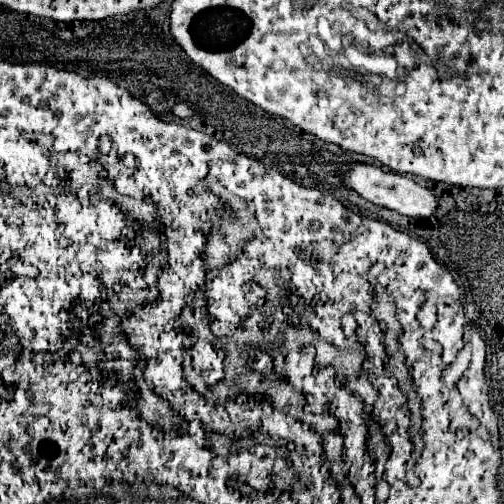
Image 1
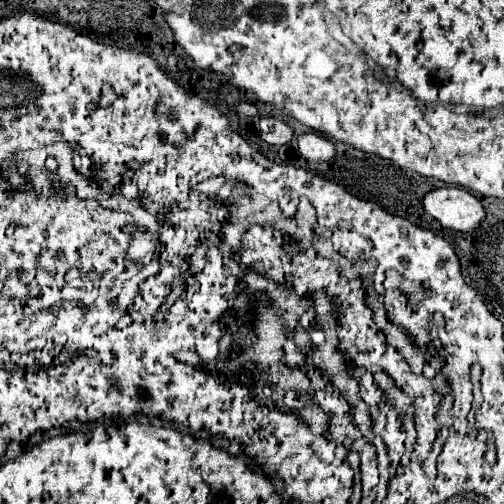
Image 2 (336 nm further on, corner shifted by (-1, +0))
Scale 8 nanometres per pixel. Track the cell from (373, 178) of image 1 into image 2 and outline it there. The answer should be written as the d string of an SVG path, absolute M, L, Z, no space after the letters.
M438 188L426 194L424 210L444 228L456 232L474 232L486 218L480 200L464 188Z

